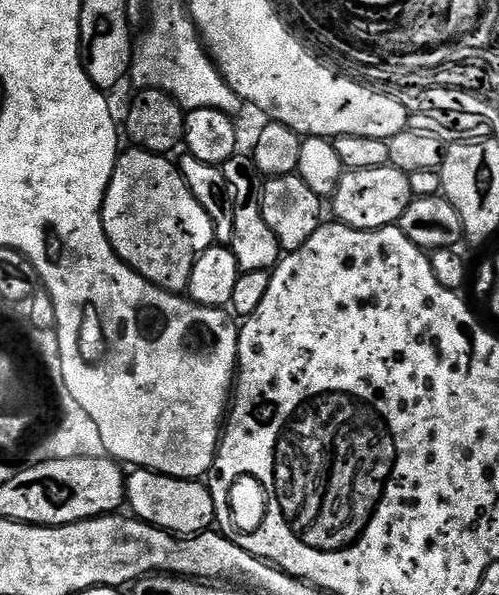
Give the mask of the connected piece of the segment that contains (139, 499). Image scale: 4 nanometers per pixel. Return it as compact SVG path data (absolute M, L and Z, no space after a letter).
M137 469L125 480L125 498L136 518L150 523L174 535L198 535L210 530L216 524L215 501L208 486L195 479L176 479L170 475L160 475L158 471Z

